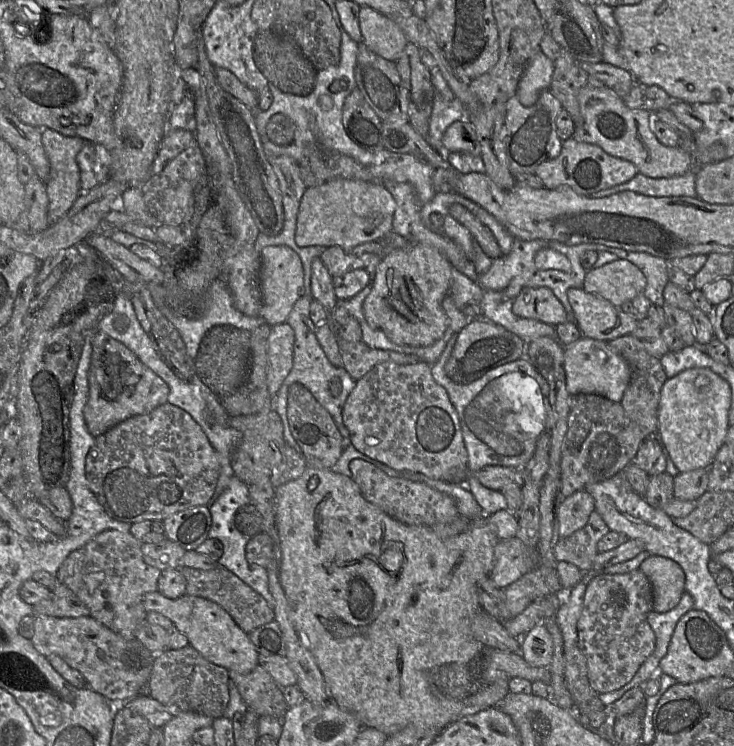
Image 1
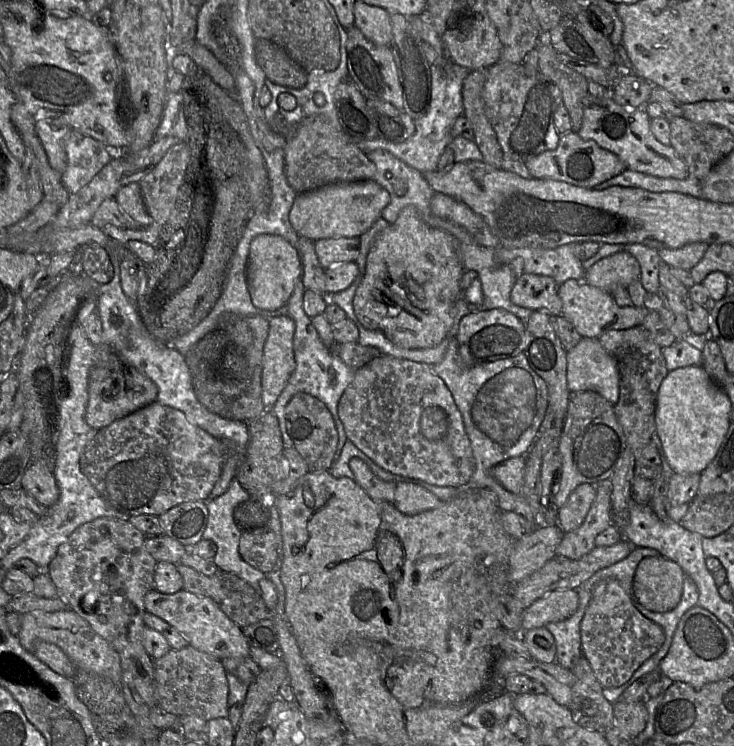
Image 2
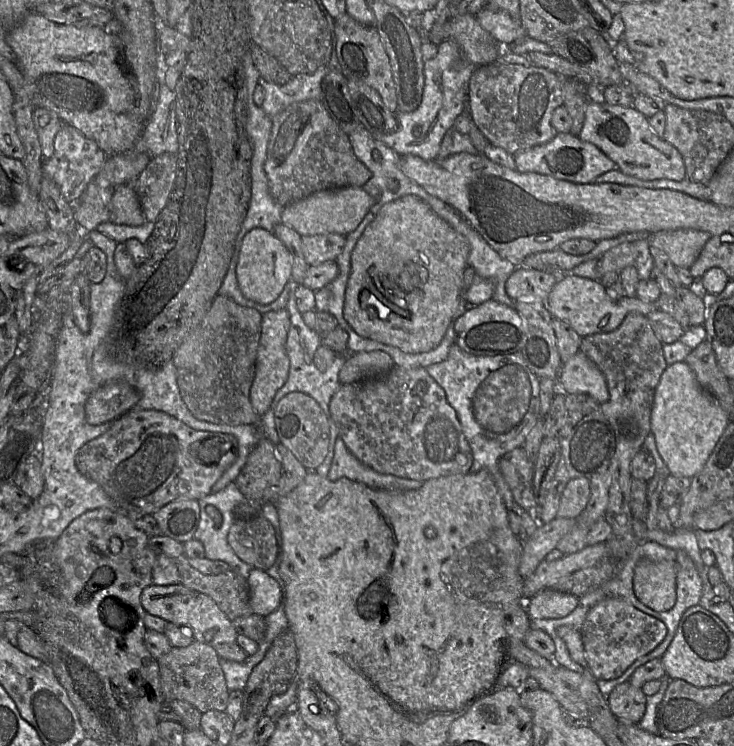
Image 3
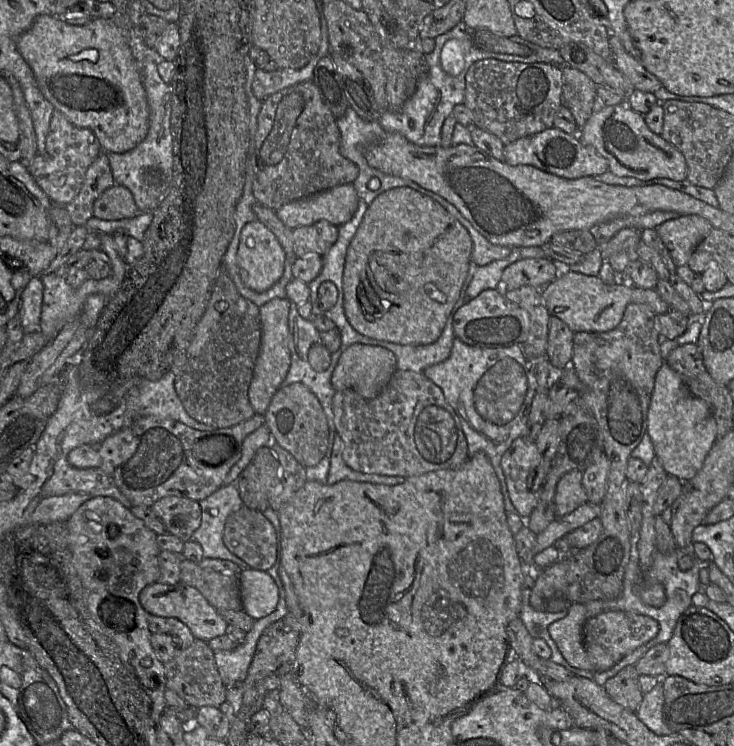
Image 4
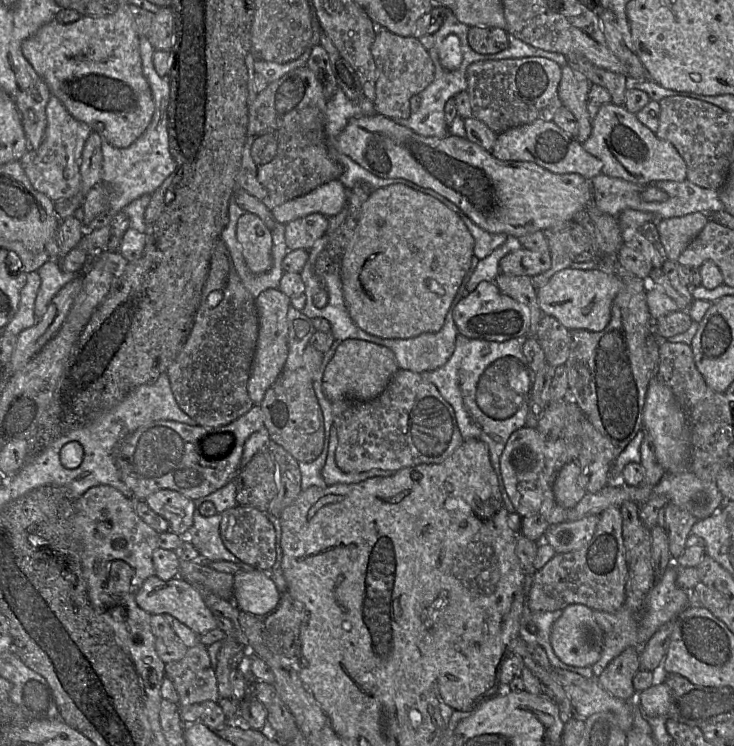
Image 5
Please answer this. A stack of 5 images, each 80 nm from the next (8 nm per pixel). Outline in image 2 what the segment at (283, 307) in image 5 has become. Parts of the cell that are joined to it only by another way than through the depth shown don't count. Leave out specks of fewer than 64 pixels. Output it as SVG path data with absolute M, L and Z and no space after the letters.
M288 315L266 319L269 330L263 347L261 399L265 410L271 410L295 369L295 325Z

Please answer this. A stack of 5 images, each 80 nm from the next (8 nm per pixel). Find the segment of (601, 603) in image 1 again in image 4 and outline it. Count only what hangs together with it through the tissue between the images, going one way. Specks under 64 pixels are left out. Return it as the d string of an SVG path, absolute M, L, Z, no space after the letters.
M612 610L588 618L583 627L583 638L584 647L594 664L594 672L611 669L623 657L652 640L659 628L655 619L633 612Z

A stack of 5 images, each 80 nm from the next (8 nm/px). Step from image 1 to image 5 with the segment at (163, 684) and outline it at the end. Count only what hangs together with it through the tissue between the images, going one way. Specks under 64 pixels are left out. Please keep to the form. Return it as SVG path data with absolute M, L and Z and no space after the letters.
M200 643L188 648L182 659L165 664L165 677L170 679L178 693L179 707L218 701L215 670L207 647Z

